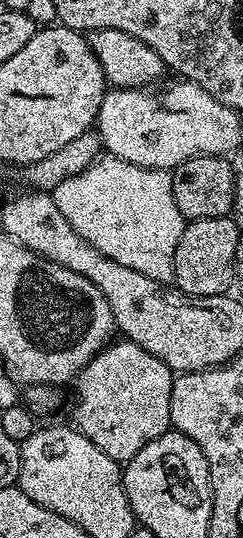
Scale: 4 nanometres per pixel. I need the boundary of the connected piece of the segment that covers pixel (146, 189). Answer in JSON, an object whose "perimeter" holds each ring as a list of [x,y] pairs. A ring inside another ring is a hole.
{"perimeter":[[[98,156],[79,175],[63,179],[51,191],[55,207],[63,211],[63,219],[71,223],[75,232],[87,243],[91,243],[105,257],[139,271],[162,283],[172,282],[175,271],[175,247],[179,247],[179,235],[183,235],[187,224],[184,215],[175,207],[173,174],[168,169],[144,169],[135,163],[127,163],[118,157]]]}

